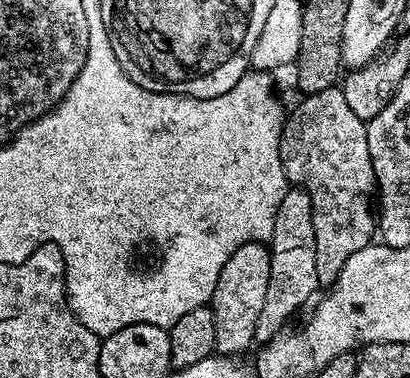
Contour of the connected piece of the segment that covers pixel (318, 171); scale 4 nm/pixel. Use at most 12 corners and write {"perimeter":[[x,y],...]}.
{"perimeter":[[338,85],[300,97],[281,164],[309,194],[317,276],[372,245],[367,123]]}

